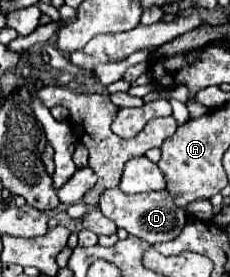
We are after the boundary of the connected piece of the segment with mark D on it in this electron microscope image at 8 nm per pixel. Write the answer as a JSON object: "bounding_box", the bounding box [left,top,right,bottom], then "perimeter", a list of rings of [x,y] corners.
{"bounding_box":[100,188,188,244],"perimeter":[[[112,188],[100,196],[100,210],[106,218],[116,222],[118,228],[124,228],[128,234],[138,236],[150,244],[174,240],[188,222],[186,210],[174,204],[168,190],[158,190],[148,194],[124,194],[120,188]]]}

